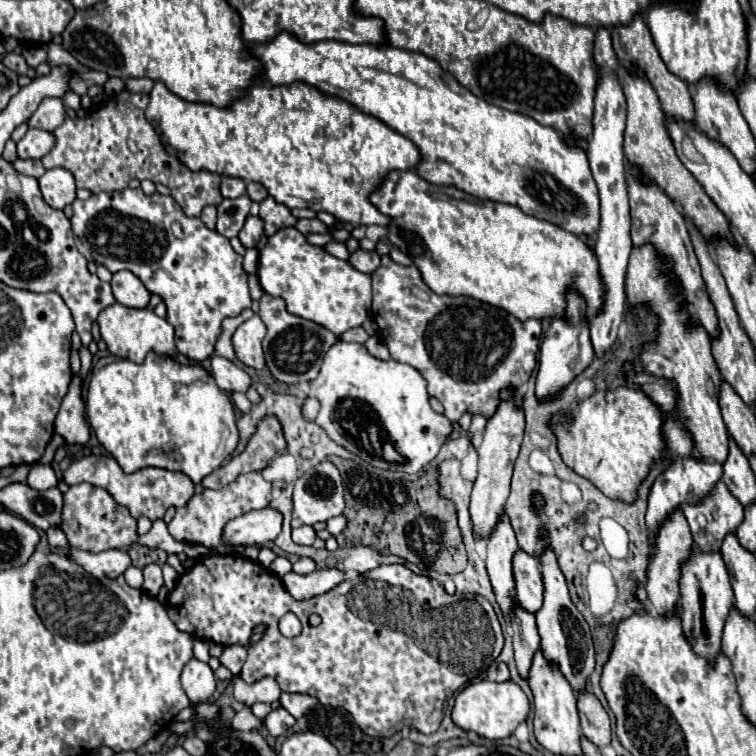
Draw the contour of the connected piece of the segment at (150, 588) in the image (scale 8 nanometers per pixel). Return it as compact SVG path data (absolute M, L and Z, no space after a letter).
M148 564L148 566L142 568L142 572L144 572L144 586L142 586L142 590L148 592L148 596L156 596L158 590L162 588L162 584L164 584L160 566L158 564Z

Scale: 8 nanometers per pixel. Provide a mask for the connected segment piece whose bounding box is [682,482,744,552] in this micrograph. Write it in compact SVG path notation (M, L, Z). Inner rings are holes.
M718 482L698 504L684 504L682 512L690 524L694 544L702 552L718 550L724 536L734 532L744 518L744 506L724 482Z

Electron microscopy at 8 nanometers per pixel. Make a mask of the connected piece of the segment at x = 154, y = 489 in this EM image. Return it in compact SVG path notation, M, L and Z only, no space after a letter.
M84 456L72 462L64 472L64 482L70 486L88 482L92 486L106 488L118 504L124 504L128 508L132 518L146 516L152 522L160 520L170 506L182 508L184 504L188 504L188 500L196 492L194 490L196 486L192 484L192 480L188 480L188 476L184 476L182 472L168 472L164 468L142 468L132 474L126 474L112 456Z

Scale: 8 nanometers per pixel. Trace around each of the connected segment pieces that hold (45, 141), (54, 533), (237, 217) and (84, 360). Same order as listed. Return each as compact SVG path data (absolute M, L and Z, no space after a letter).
M30 128L24 138L18 142L18 156L20 158L30 158L30 160L38 160L44 154L48 154L54 146L54 136L46 130L36 130Z
M48 528L46 530L46 536L48 536L50 546L60 546L60 548L66 548L68 546L68 538L64 536L64 532L60 528Z
M246 194L240 198L234 198L234 200L222 200L218 204L216 230L226 238L238 236L240 228L244 226L246 216L250 214L250 204L252 204L252 200Z
M82 346L78 350L80 360L81 360L81 369L80 369L80 377L82 378L82 381L87 377L88 373L90 372L92 368L92 359L93 355L89 351L89 349L85 346Z

